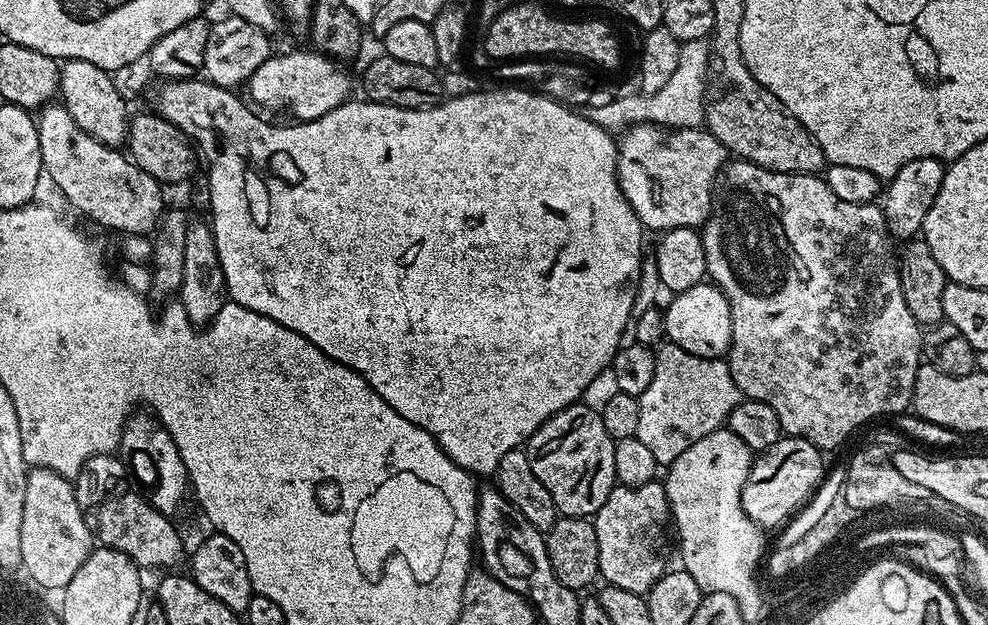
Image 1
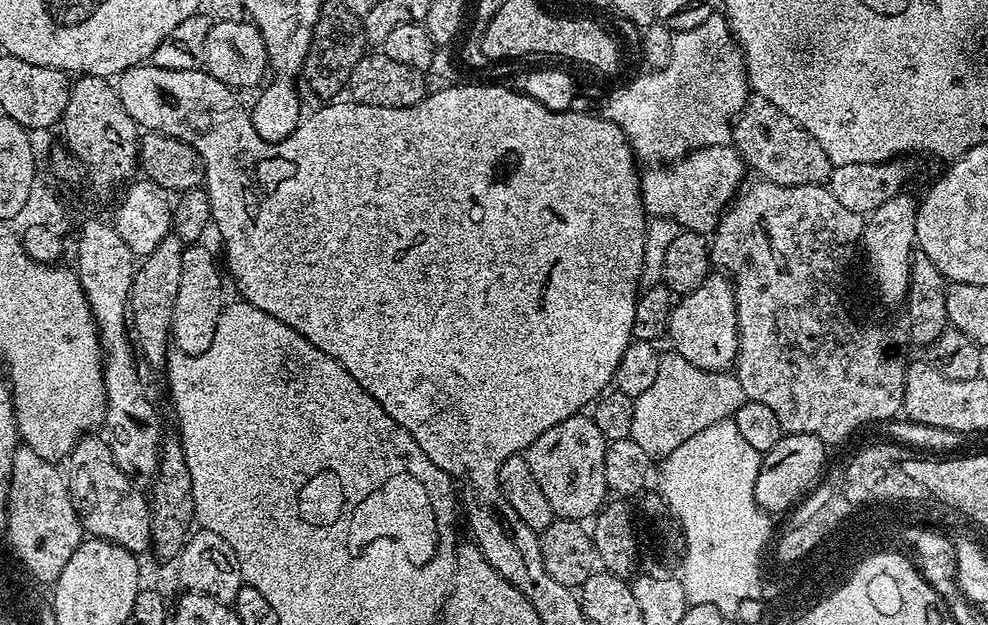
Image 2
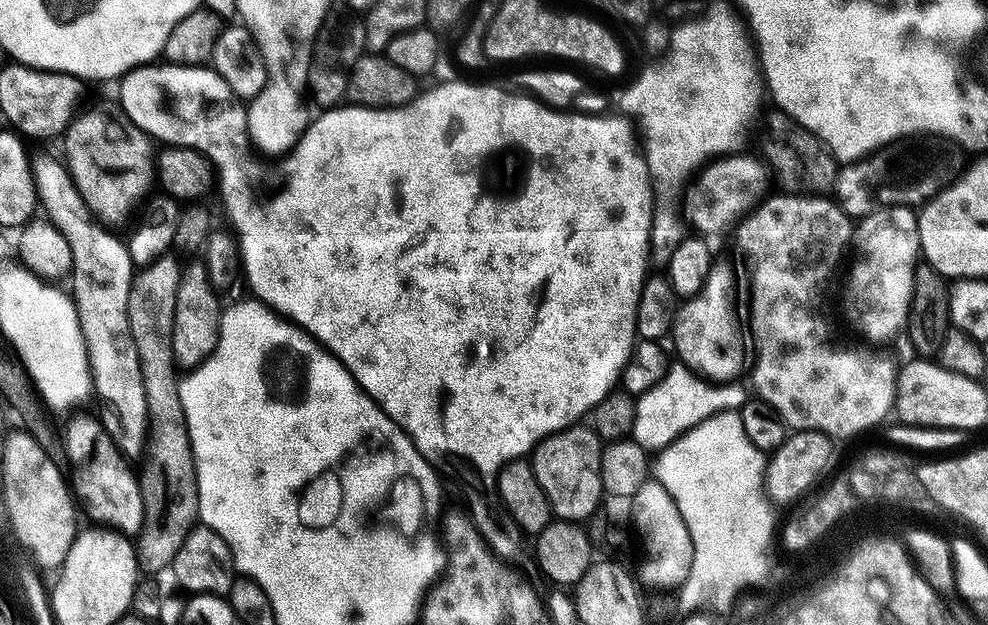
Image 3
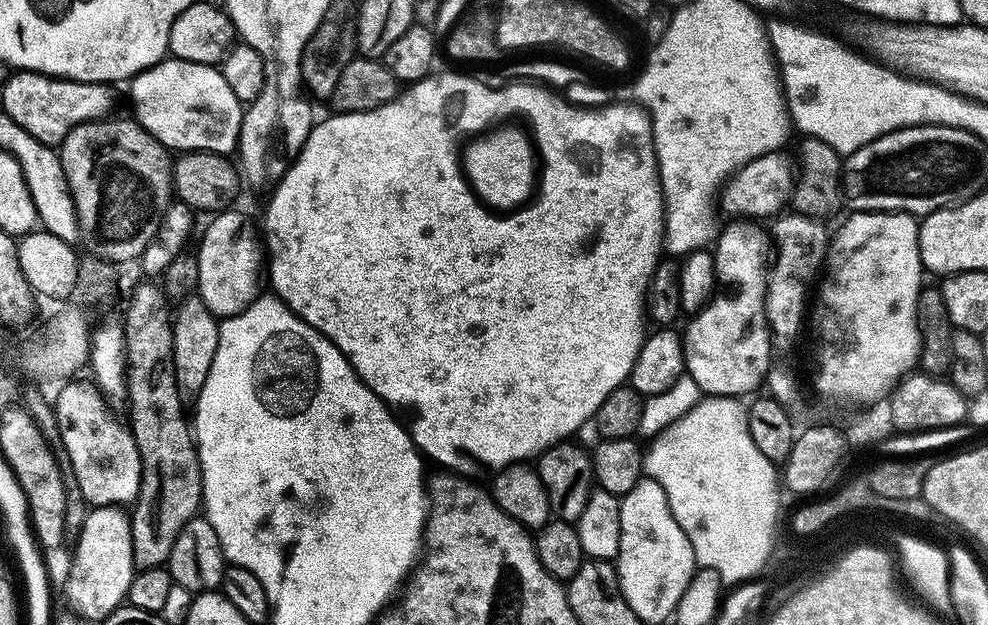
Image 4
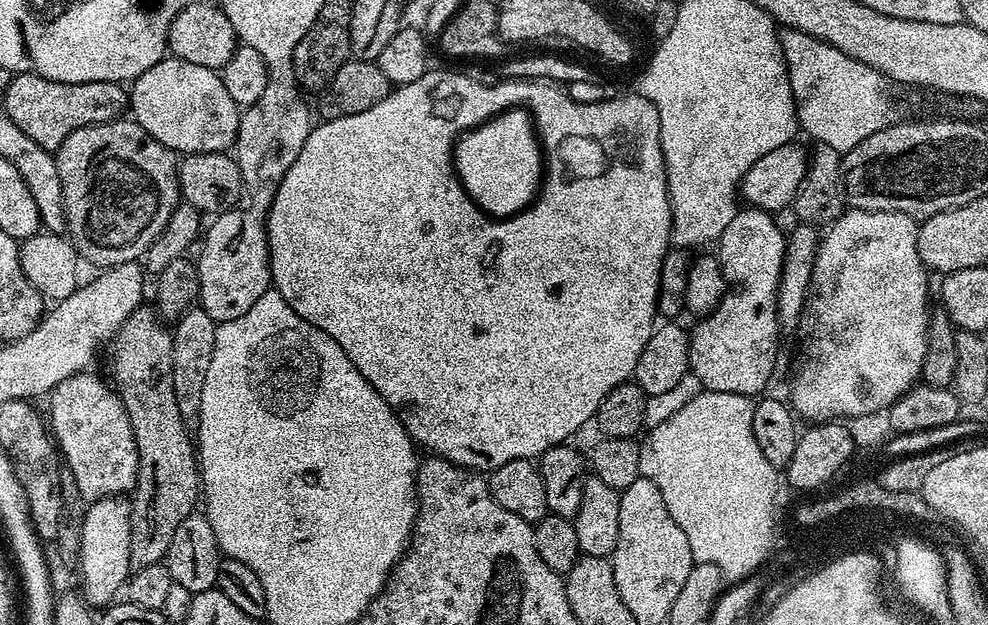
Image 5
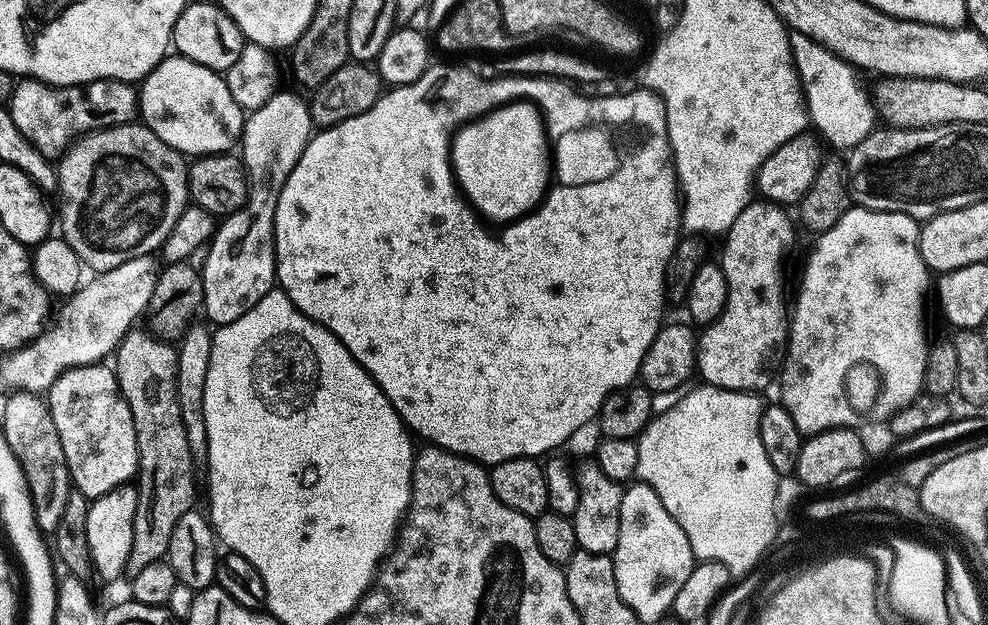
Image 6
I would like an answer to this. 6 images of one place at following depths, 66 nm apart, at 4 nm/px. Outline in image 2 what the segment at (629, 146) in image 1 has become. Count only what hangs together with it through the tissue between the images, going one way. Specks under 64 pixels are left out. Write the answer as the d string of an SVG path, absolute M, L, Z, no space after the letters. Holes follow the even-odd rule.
M732 146L697 148L671 166L656 166L640 176L640 197L649 217L673 220L681 229L701 234L716 231L718 217L735 201L745 183L746 165Z

